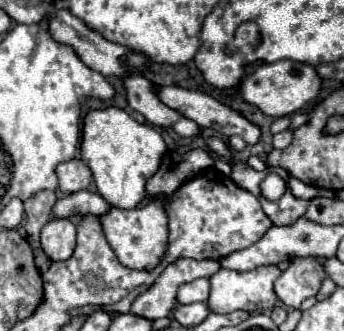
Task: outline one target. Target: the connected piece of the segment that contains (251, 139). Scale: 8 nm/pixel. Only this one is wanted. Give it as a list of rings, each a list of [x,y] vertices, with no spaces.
[[[158,86],[158,88],[156,88],[156,94],[158,94],[158,98],[160,98],[168,108],[172,108],[172,110],[184,114],[186,118],[194,120],[200,128],[214,128],[216,132],[220,132],[220,134],[224,134],[224,136],[234,136],[234,134],[238,134],[238,136],[242,136],[248,144],[256,144],[258,138],[260,138],[260,128],[258,128],[258,126],[254,126],[254,124],[248,122],[244,116],[240,116],[236,110],[232,110],[232,108],[228,108],[226,104],[222,104],[222,102],[210,98],[210,96],[204,94],[204,92],[186,90],[186,88],[180,88],[180,86]]]

